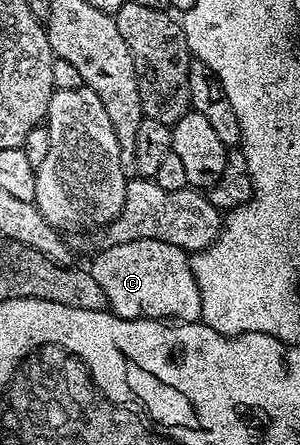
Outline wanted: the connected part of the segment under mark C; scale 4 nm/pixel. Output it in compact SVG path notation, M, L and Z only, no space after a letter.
M130 240L126 244L104 246L101 254L90 265L90 273L98 280L98 288L106 292L108 310L120 318L154 318L172 322L199 322L202 298L189 255L174 244L162 240Z

